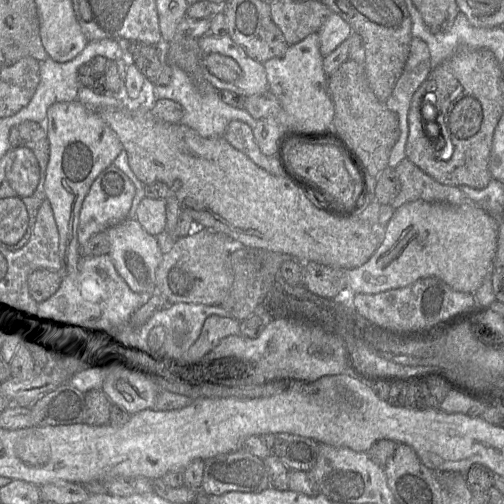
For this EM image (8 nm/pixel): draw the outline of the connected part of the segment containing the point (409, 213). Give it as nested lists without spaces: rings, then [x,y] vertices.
[[[422,200],[408,202],[398,209],[395,209],[393,216],[391,217],[388,224],[385,226],[385,237],[382,243],[369,258],[369,260],[363,265],[347,271],[348,288],[354,293],[377,294],[391,289],[403,288],[421,278],[434,277],[447,284],[453,290],[474,294],[480,288],[484,281],[484,278],[486,277],[486,275],[488,275],[489,272],[491,273],[492,278],[492,263],[497,250],[497,241],[498,220],[489,215],[480,206],[477,206],[475,204],[464,204],[456,206],[443,203],[430,203]]]

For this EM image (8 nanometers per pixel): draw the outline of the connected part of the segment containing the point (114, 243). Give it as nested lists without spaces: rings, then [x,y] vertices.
[[[127,218],[108,228],[105,232],[110,243],[108,254],[118,274],[124,279],[130,289],[141,295],[156,293],[155,275],[163,258],[156,237],[146,232],[135,218]]]

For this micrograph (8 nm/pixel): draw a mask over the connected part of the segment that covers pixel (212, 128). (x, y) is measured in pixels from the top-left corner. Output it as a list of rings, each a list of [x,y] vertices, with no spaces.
[[[171,66],[171,69],[172,80],[170,84],[166,86],[156,84],[154,86],[154,96],[156,100],[173,100],[183,107],[183,117],[179,123],[190,127],[204,138],[223,137],[228,124],[233,120],[242,121],[252,129],[256,126],[257,120],[248,111],[226,104],[221,99],[220,92],[217,89],[209,94],[199,94],[184,71],[176,66]]]

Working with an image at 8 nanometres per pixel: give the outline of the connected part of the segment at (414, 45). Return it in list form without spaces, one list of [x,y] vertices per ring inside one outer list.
[[[417,37],[410,42],[410,52],[403,72],[385,101],[387,108],[396,114],[399,123],[399,138],[391,150],[388,167],[395,168],[406,158],[408,139],[408,113],[413,94],[427,79],[432,70],[427,44]]]

